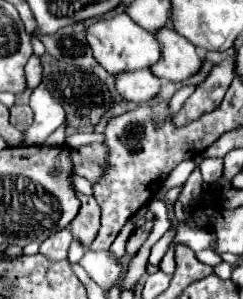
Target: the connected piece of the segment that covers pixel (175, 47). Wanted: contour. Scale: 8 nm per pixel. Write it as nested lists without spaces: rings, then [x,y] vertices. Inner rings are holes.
[[[162,28],[162,32],[156,32],[156,36],[162,44],[162,60],[158,60],[158,64],[154,64],[150,70],[158,78],[182,82],[200,72],[202,58],[196,52],[194,44],[190,44],[174,28]]]

